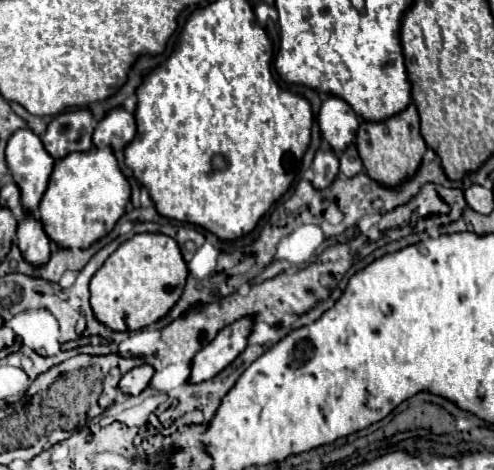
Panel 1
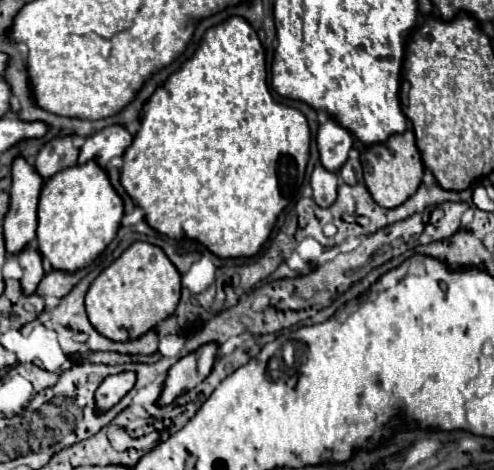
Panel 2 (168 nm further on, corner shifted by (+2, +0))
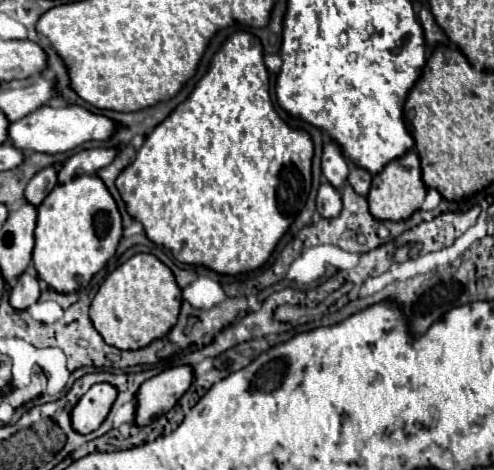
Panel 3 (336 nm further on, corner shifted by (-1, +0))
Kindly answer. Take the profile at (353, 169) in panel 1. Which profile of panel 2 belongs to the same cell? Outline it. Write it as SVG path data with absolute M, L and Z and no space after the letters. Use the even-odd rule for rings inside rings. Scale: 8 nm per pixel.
M355 151L349 153L349 159L345 161L345 165L339 169L339 177L343 177L343 181L347 185L355 185L359 181L363 181L363 171L361 171L361 163Z

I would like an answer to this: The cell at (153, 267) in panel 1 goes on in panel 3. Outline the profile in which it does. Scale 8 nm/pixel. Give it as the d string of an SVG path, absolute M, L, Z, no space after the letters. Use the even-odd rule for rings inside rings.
M138 253L110 273L100 285L90 305L90 319L108 345L122 351L134 351L150 345L154 339L168 335L178 321L180 305L182 293L172 271L154 255Z

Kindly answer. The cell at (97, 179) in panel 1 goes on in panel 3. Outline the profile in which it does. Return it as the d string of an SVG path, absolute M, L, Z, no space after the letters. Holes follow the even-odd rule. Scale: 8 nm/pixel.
M82 175L72 183L56 185L38 207L32 253L36 275L56 293L76 293L116 253L120 237L122 219L116 201L96 175Z

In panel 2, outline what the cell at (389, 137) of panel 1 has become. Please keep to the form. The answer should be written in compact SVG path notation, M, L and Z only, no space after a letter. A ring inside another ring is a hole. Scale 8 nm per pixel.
M411 129L391 135L383 143L373 143L373 145L363 145L361 141L355 141L355 151L359 153L361 165L363 165L363 175L365 175L365 185L371 193L371 197L381 205L381 207L397 207L401 205L409 195L417 191L423 179L423 161L421 153L415 145L415 135Z

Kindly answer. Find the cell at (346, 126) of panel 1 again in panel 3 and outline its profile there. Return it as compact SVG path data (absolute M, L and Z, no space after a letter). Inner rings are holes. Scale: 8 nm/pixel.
M336 143L324 145L324 155L322 155L322 175L328 179L328 183L336 189L340 189L346 183L348 177L348 161L342 155L340 147Z

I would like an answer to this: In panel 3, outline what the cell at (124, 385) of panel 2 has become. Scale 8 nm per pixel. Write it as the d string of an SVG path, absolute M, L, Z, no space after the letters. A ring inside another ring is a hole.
M108 383L92 385L72 407L72 429L84 433L92 433L100 427L100 423L106 419L118 391L116 387Z

